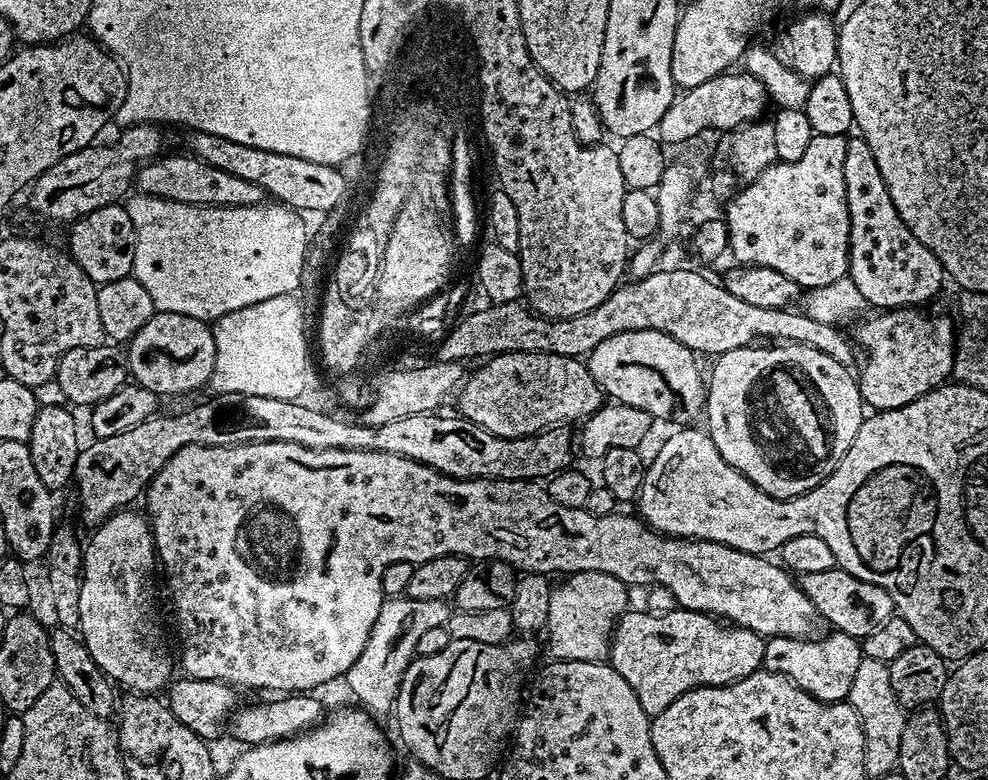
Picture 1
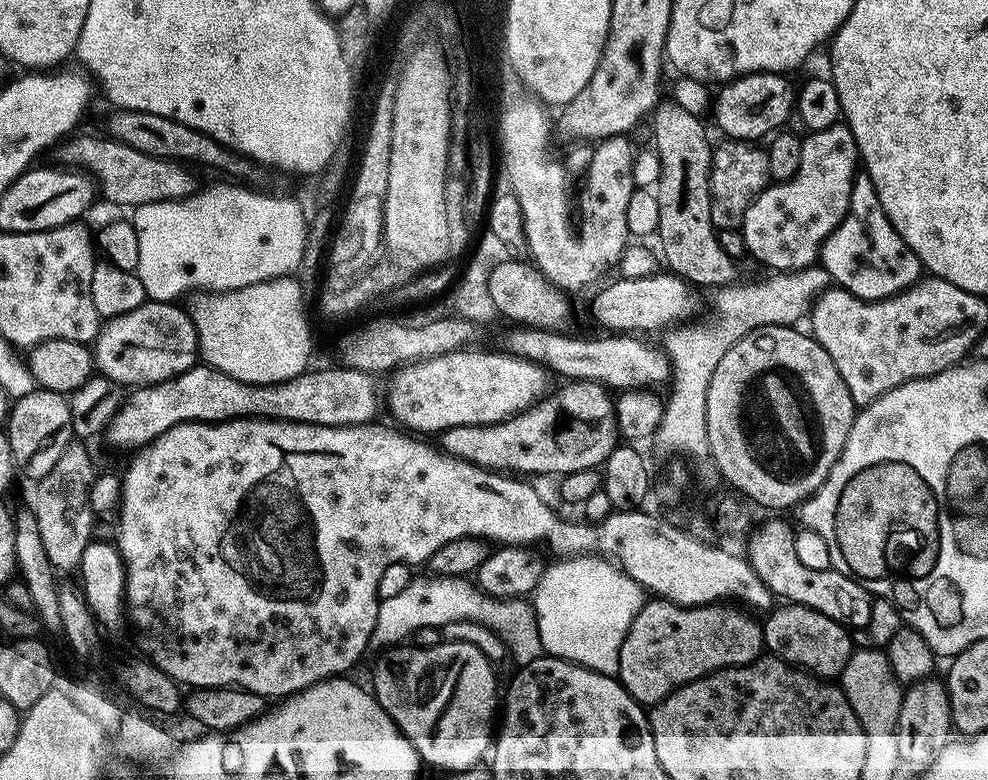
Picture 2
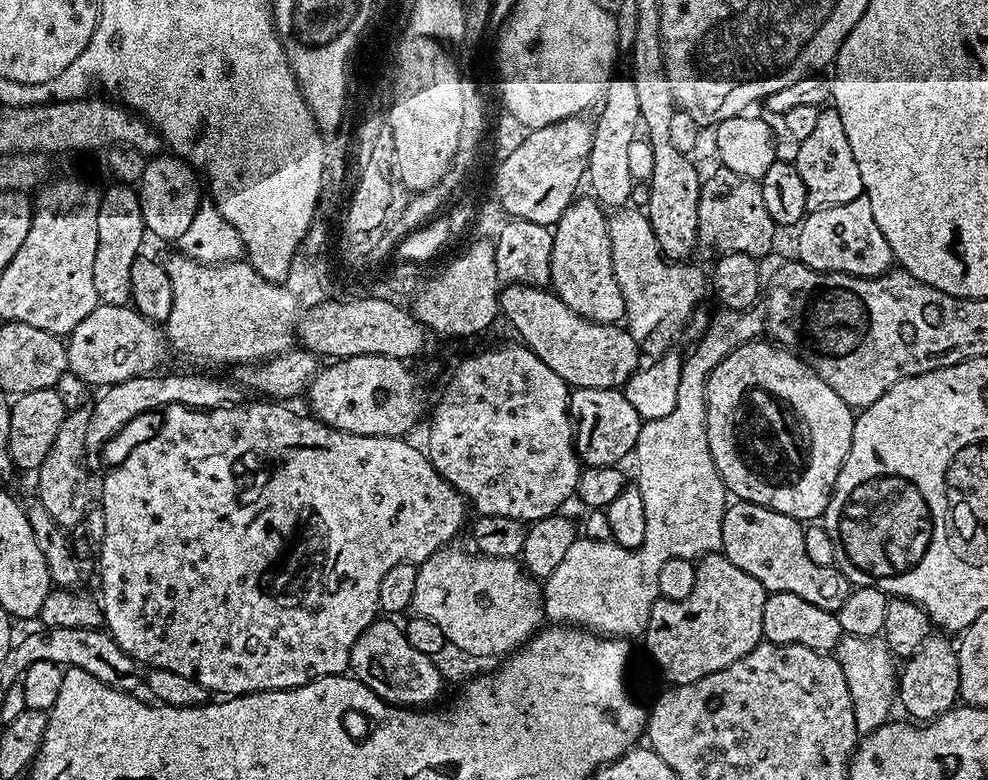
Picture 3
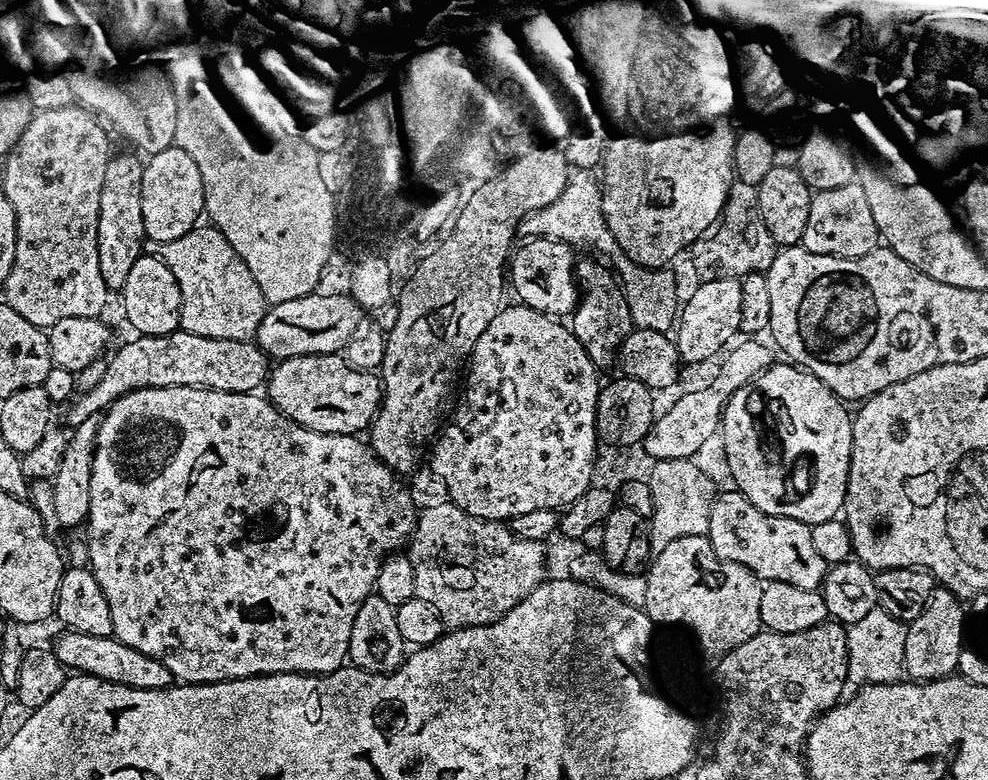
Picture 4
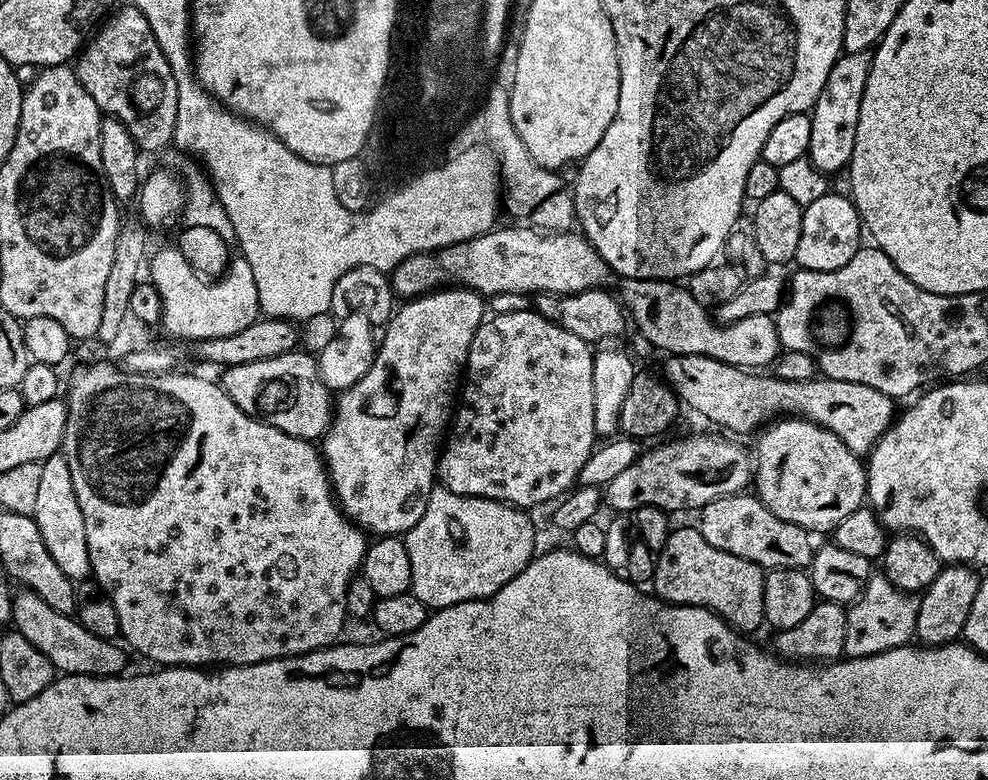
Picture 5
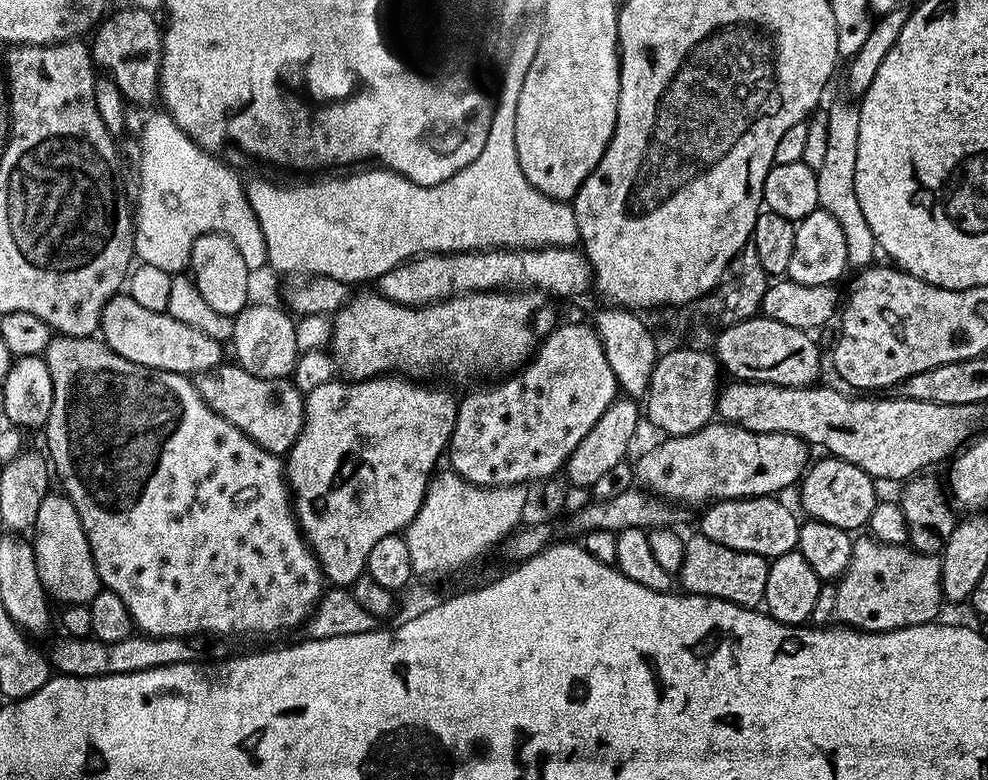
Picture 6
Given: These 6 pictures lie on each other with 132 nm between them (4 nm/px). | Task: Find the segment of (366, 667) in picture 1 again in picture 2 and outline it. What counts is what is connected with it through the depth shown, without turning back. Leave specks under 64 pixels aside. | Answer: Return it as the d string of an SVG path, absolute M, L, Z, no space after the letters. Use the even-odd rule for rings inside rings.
M420 576L413 577L409 586L406 586L405 590L402 590L401 594L397 597L380 600L380 606L378 610L378 618L375 619L375 628L372 631L371 645L377 648L385 648L389 646L397 645L401 643L406 637L408 639L420 628L446 628L446 625L454 622L476 622L482 623L498 632L504 633L502 638L502 644L505 649L510 647L511 644L518 644L518 628L522 626L532 626L530 616L534 612L528 612L526 610L527 601L522 598L514 598L511 600L503 600L497 597L489 596L483 590L481 590L473 581L466 579L465 577L455 576L425 576L426 578L420 578Z

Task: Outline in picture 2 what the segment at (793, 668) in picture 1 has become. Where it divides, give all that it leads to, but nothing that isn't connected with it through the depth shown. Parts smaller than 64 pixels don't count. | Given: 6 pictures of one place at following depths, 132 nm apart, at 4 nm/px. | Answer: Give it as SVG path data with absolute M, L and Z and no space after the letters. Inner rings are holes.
M781 603L773 607L763 617L762 627L764 630L764 647L771 655L785 660L797 668L805 669L821 678L836 678L847 665L848 659L854 651L854 636L845 625L839 624L834 618L826 618L826 614L818 614L818 610L810 610L810 606L801 604Z

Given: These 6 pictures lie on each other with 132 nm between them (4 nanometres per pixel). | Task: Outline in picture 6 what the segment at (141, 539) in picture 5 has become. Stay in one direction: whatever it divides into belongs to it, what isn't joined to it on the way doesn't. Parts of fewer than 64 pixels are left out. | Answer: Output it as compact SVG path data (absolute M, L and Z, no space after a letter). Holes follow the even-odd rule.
M53 335L52 341L50 341L48 348L42 355L44 361L48 364L50 378L52 379L52 405L50 406L48 422L42 429L42 435L48 439L48 450L46 450L47 459L50 461L55 475L56 472L60 475L60 480L64 483L64 487L62 487L63 491L72 500L73 506L77 508L77 513L85 530L85 536L89 540L89 548L92 551L94 566L97 568L101 585L107 591L118 594L118 598L122 598L122 602L130 614L133 625L145 636L183 636L185 638L196 638L199 632L209 632L212 636L248 636L251 632L256 636L272 636L275 632L288 632L291 628L296 627L296 629L299 629L307 621L308 617L312 615L313 608L315 608L322 593L325 591L326 577L320 564L316 561L315 552L309 548L307 540L304 539L299 523L294 515L294 509L290 499L290 489L286 479L285 461L277 453L268 452L262 446L258 446L249 436L242 434L242 430L230 426L230 422L226 422L224 418L218 414L214 414L214 410L210 410L206 406L204 399L196 390L195 383L187 375L179 372L163 372L157 368L138 366L134 362L122 358L114 350L110 350L103 339L93 338L92 336Z

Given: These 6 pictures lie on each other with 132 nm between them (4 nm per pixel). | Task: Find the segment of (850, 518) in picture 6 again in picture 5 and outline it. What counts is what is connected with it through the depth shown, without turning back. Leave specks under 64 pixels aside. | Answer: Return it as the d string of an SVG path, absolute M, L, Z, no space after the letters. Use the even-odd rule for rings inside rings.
M780 418L759 436L756 452L754 448L754 492L778 518L807 528L812 534L831 533L842 518L854 514L865 503L865 461L852 453L838 434L830 434L812 420Z

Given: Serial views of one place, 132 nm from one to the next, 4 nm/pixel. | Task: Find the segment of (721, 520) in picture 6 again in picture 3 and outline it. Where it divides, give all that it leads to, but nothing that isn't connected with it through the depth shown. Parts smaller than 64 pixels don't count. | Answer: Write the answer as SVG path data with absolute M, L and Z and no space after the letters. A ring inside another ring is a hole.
M736 500L729 503L724 509L722 518L722 554L738 570L746 570L750 578L758 578L766 591L785 592L786 594L798 594L798 598L806 598L814 606L822 606L822 610L830 610L839 613L850 591L847 578L841 574L840 569L833 566L818 566L818 562L810 559L806 554L806 538L804 537L805 525L799 520L790 518L786 514L778 514L778 510L770 510L766 506L751 504L745 500Z

